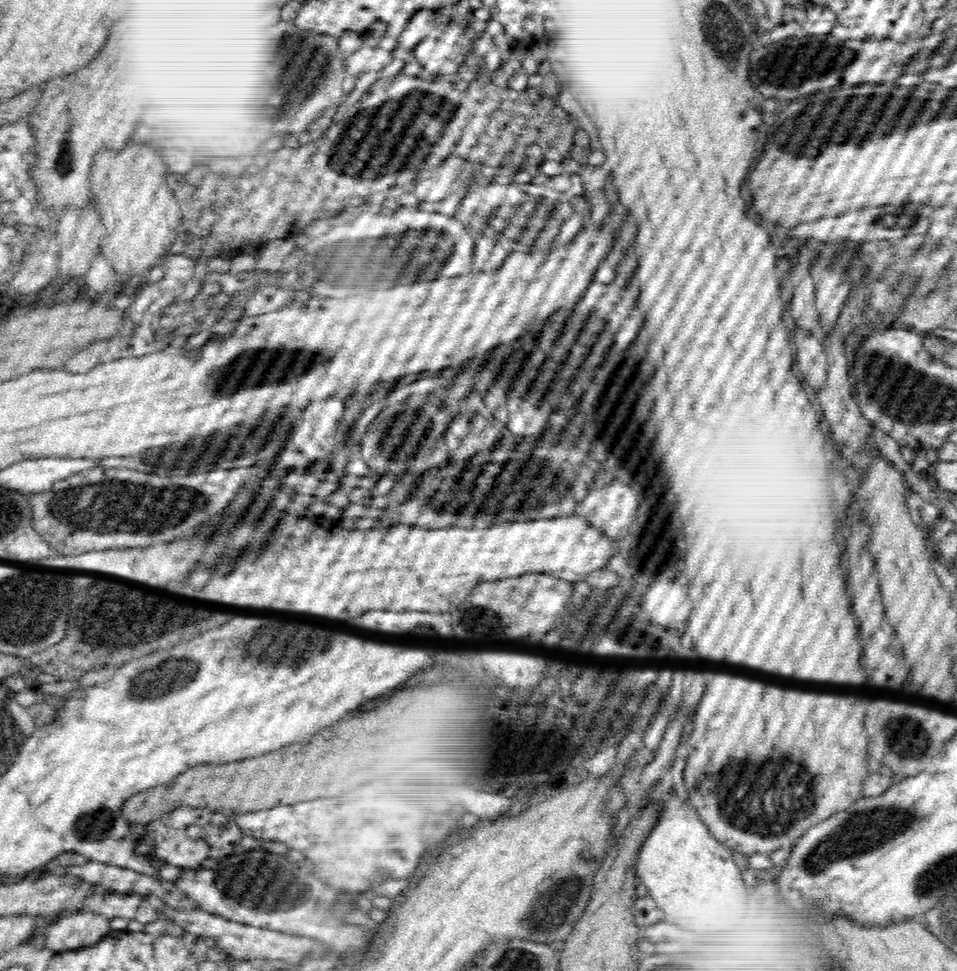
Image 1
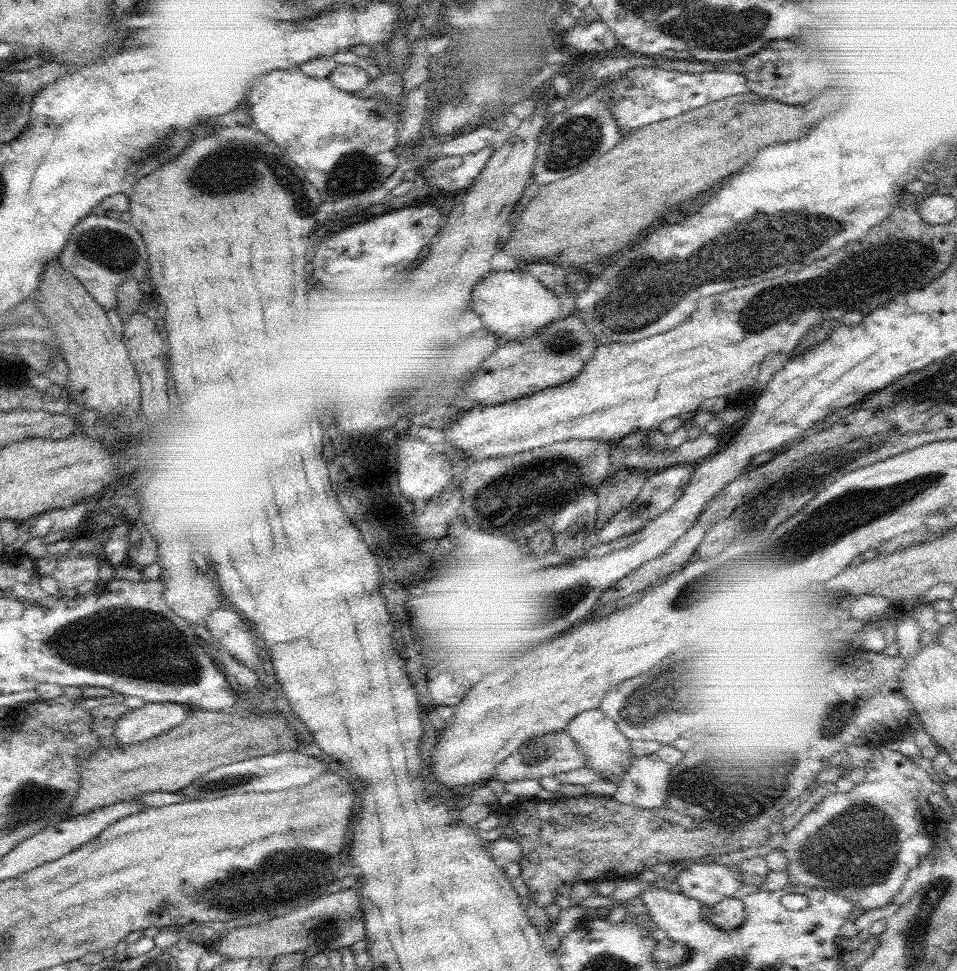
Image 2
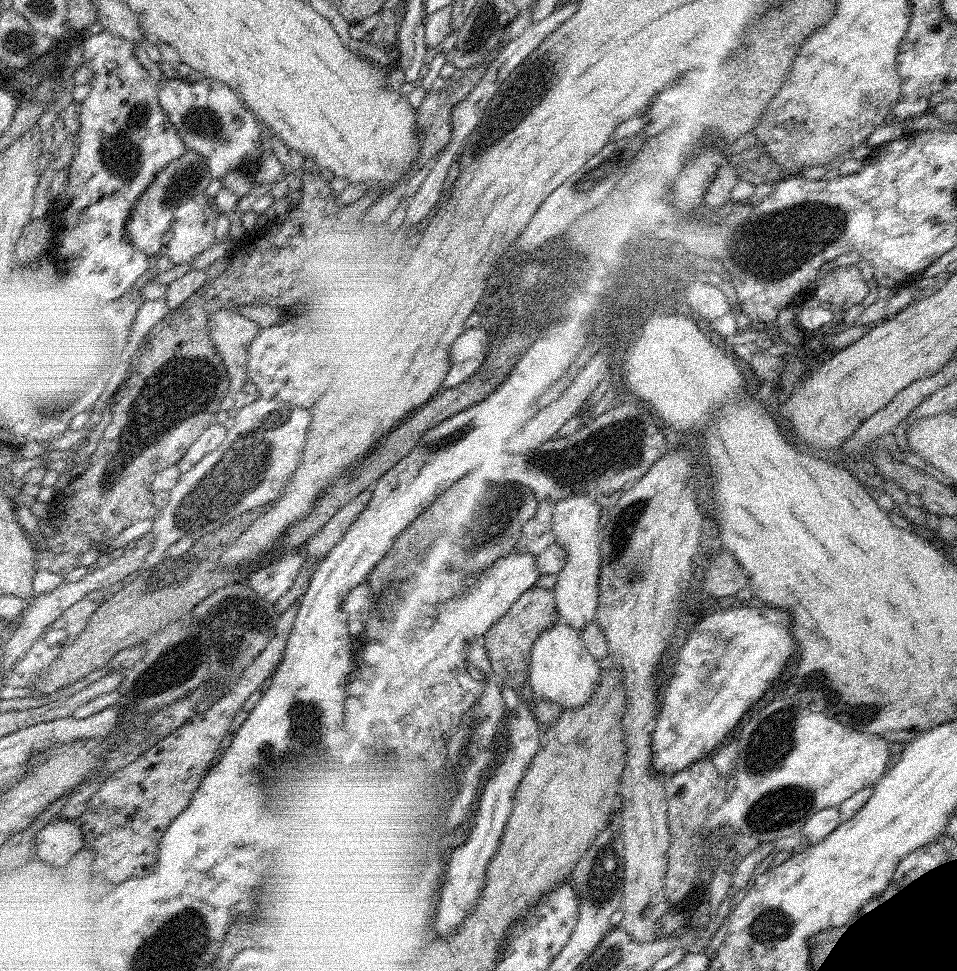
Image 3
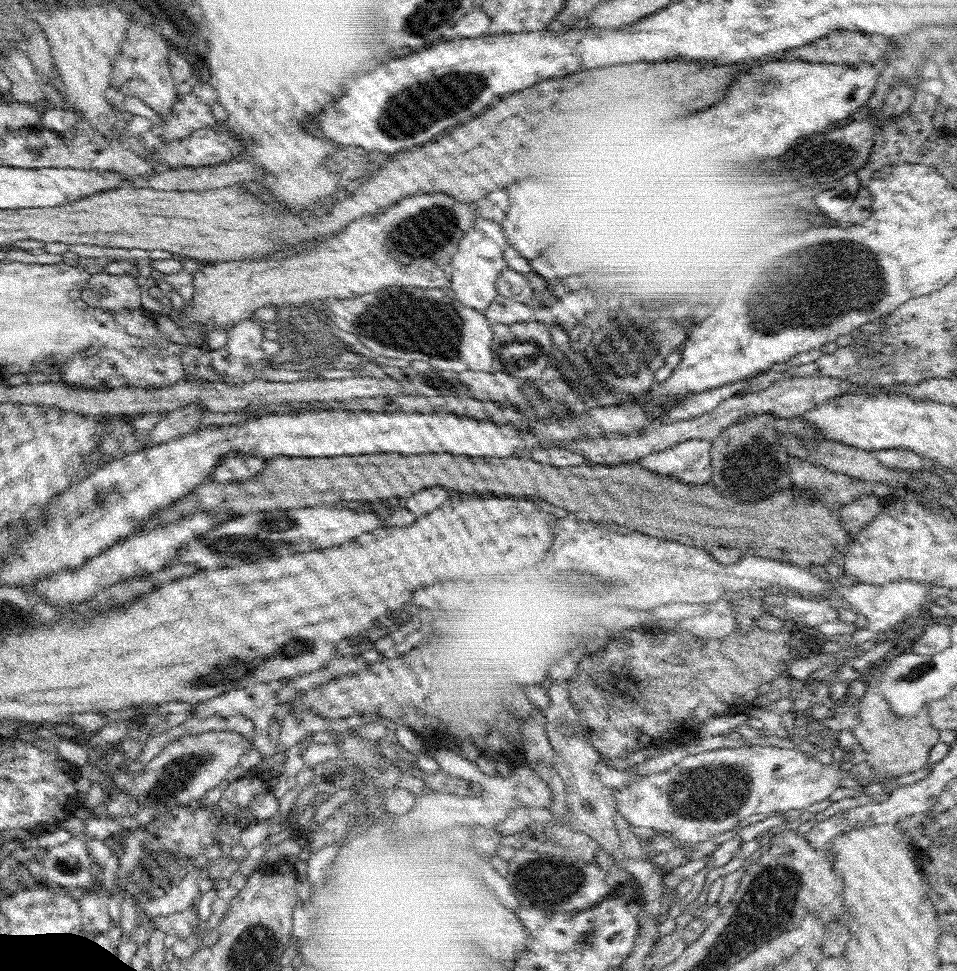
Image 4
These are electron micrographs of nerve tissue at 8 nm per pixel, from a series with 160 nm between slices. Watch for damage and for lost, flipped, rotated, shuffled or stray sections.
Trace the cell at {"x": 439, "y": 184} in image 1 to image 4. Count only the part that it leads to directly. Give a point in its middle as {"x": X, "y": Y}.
{"x": 594, "y": 806}

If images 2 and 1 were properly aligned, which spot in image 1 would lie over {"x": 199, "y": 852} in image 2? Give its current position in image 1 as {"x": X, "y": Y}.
{"x": 902, "y": 155}

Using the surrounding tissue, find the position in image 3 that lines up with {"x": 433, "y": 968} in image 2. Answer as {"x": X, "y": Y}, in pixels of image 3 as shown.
{"x": 362, "y": 95}

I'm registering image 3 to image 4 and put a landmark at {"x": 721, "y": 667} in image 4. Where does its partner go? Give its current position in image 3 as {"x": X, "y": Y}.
{"x": 123, "y": 460}

